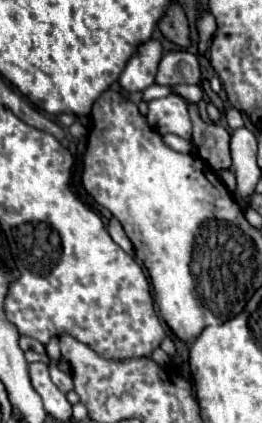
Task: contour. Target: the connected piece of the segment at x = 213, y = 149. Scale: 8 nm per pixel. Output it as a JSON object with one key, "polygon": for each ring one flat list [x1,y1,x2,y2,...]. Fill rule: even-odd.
{"polygon":[[190,103,188,105,190,119,194,123,194,133,192,139,198,147,200,157,214,169,214,171,224,171,232,167,232,157,230,157,230,137,228,131,222,125,208,125,200,119,198,115,198,105]]}

